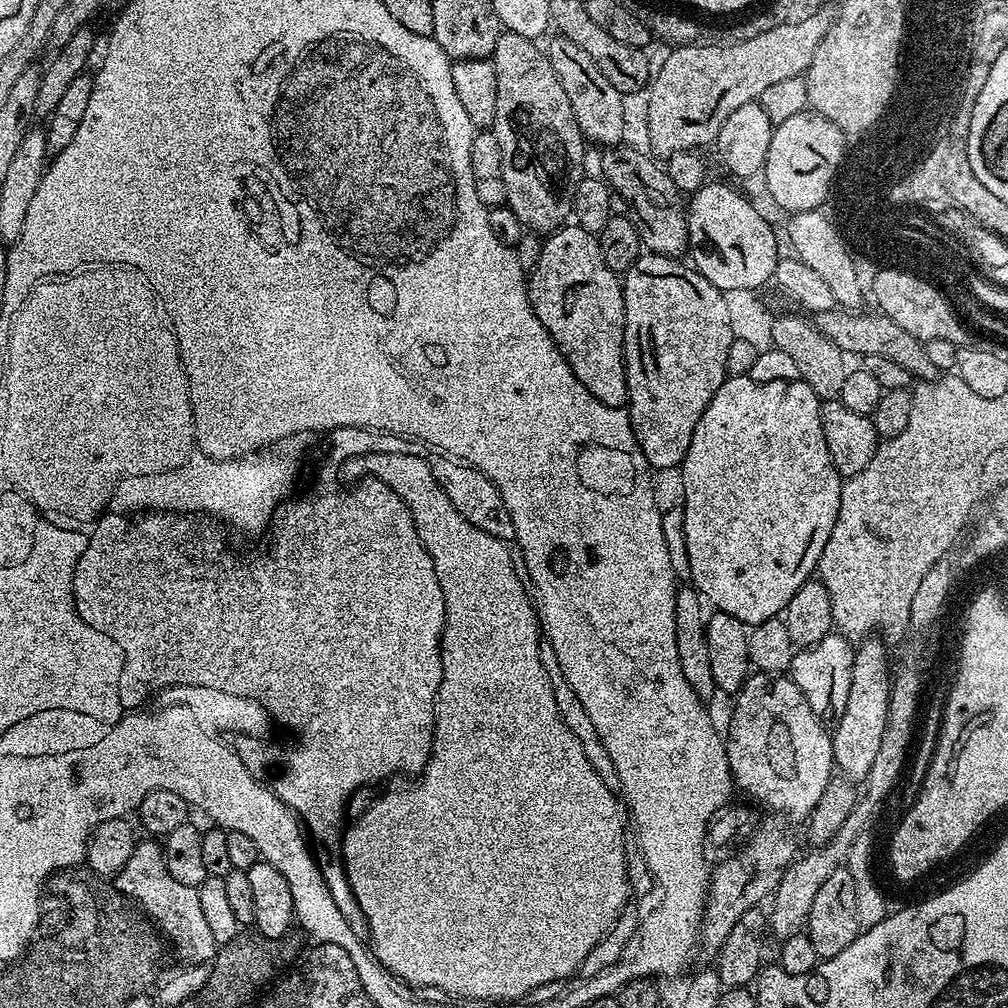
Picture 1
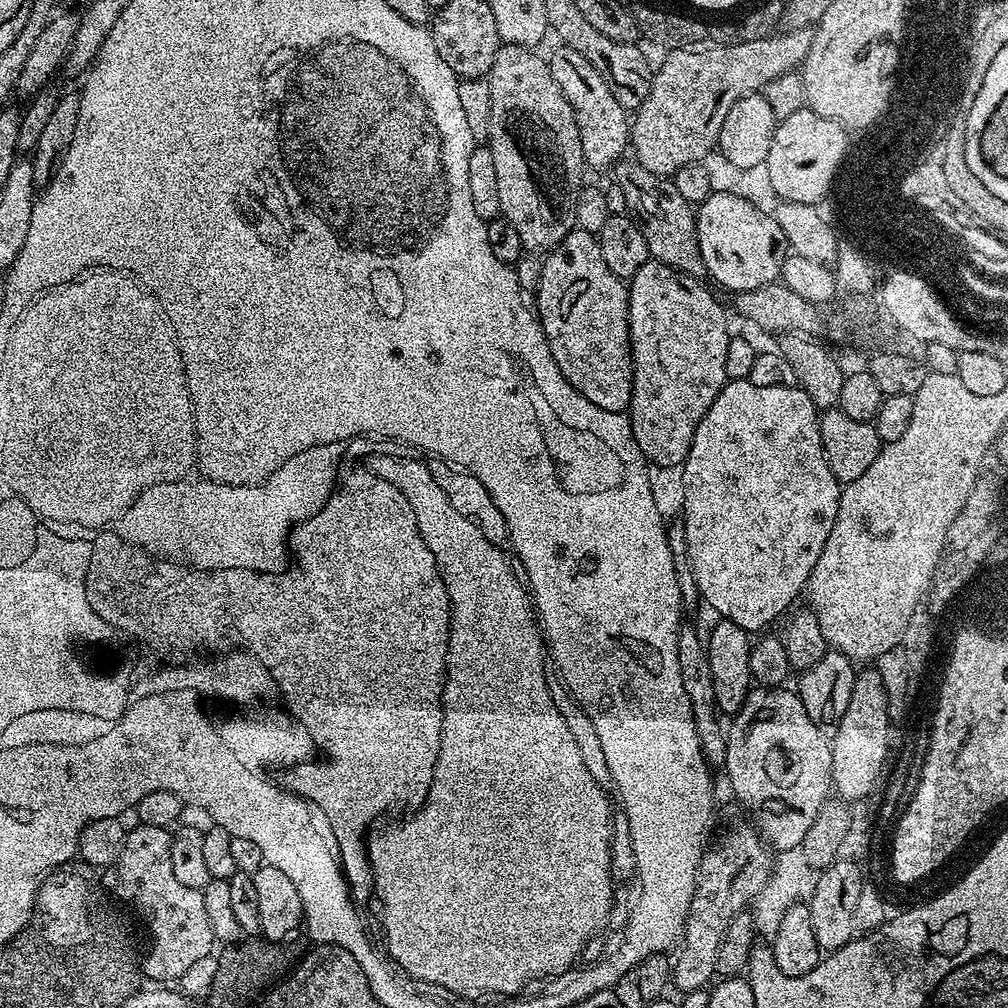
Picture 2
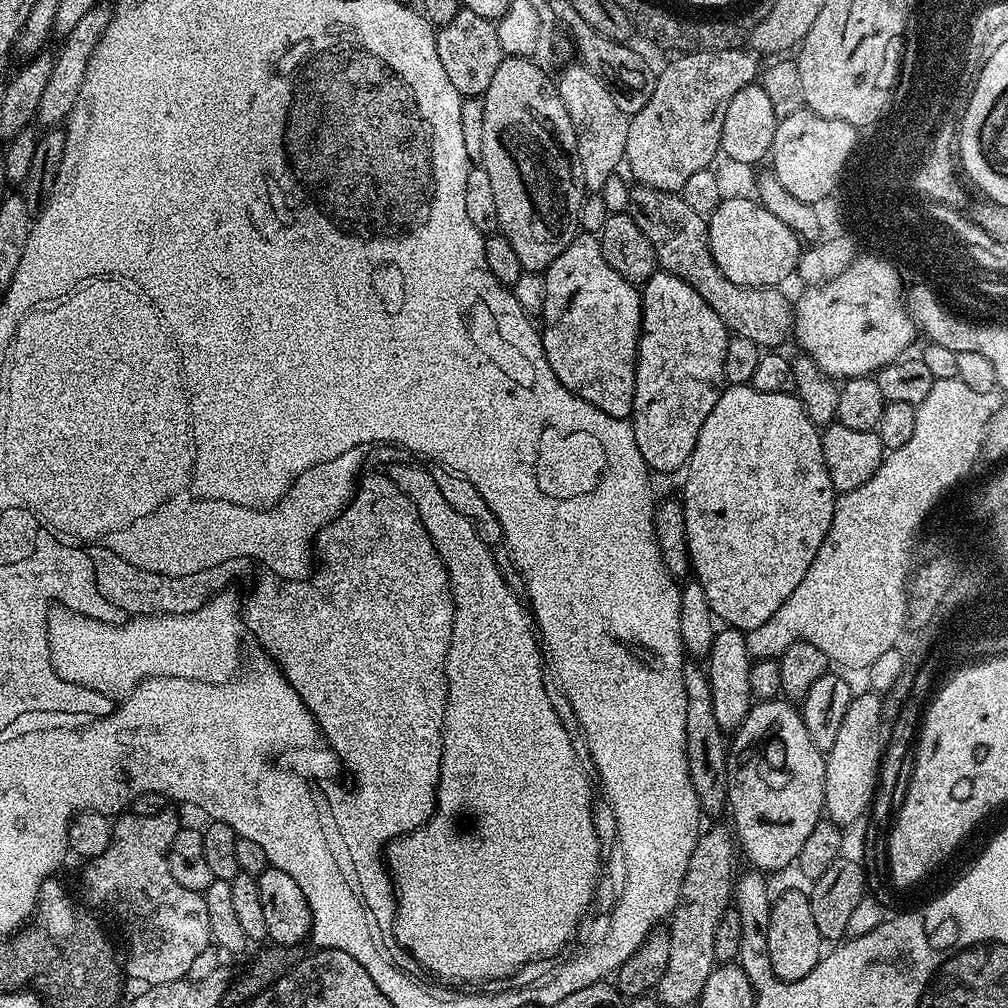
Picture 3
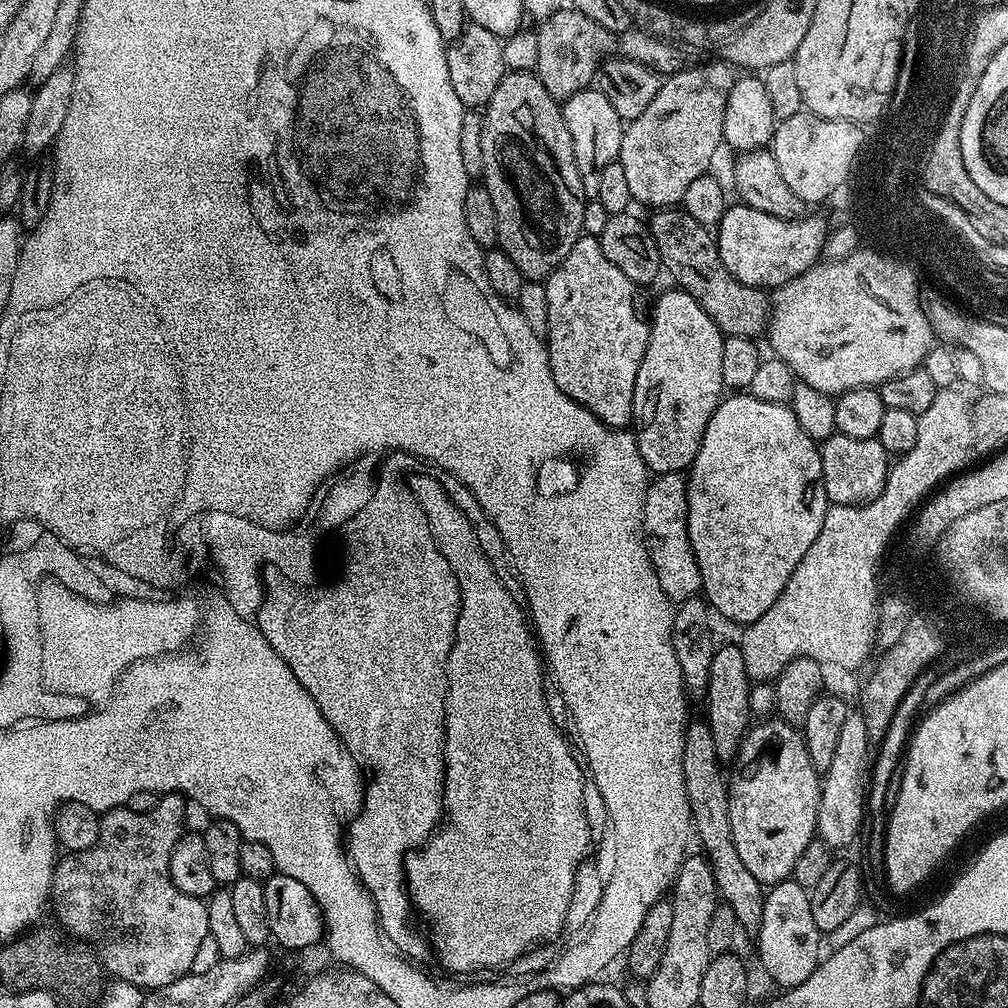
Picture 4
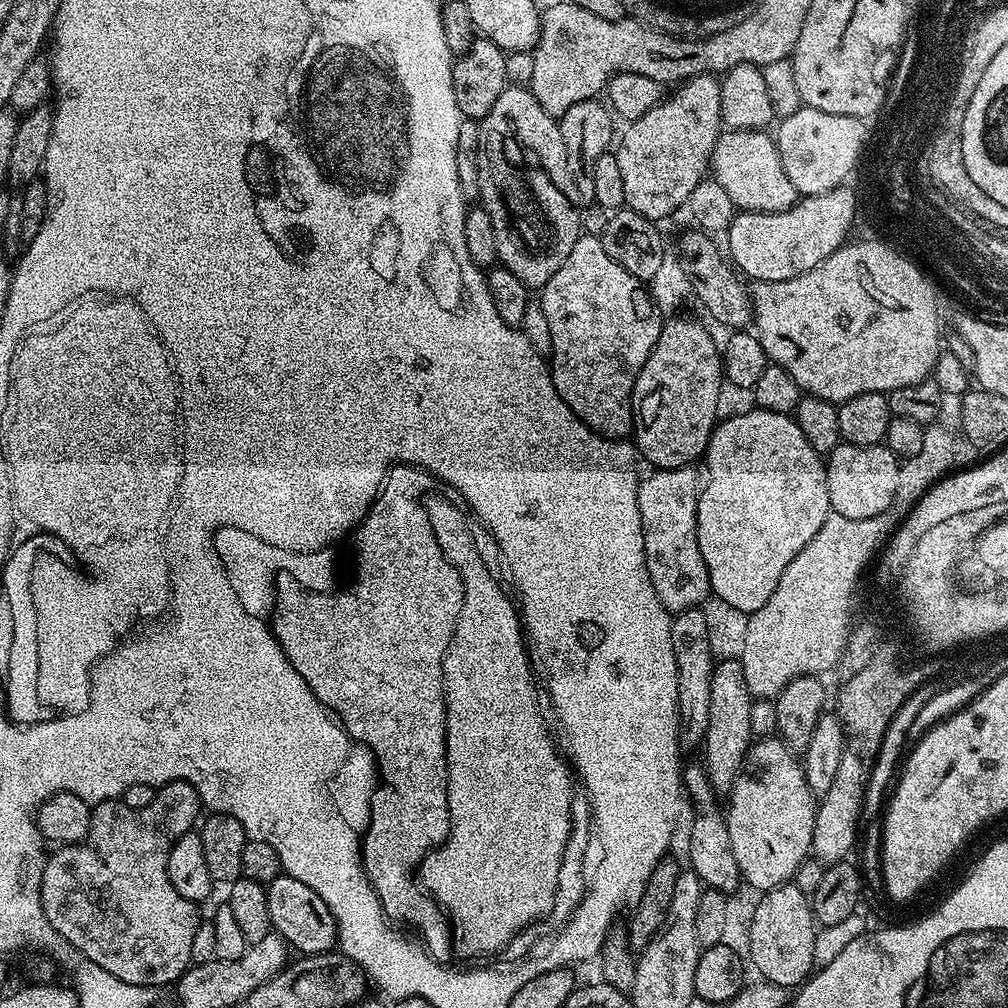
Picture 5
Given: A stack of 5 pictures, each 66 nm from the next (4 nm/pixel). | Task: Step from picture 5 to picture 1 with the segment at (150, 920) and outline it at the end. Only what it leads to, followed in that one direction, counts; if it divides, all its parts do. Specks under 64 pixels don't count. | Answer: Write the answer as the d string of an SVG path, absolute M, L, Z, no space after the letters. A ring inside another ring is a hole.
M152 838L141 839L126 866L122 866L114 878L114 887L139 906L156 925L167 947L169 944L173 954L183 963L181 965L208 964L215 959L218 945L214 942L214 934L210 934L210 925L206 923L202 905L198 902L198 888L182 886L182 882L170 874L163 843Z

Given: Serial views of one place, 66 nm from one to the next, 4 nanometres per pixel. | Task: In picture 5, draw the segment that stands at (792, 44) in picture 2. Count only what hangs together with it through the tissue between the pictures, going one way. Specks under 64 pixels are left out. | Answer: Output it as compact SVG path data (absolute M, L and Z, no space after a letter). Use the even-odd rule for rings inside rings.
M715 75L690 77L675 90L669 100L661 99L642 118L631 121L620 145L618 140L614 148L622 172L625 205L653 222L687 205L694 186L705 179L712 150L722 135L722 94Z

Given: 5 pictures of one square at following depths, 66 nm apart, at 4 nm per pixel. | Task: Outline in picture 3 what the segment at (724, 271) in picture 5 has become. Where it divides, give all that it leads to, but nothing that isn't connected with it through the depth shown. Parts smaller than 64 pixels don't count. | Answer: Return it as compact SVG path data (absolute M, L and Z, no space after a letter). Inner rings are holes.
M646 186L631 191L633 216L642 234L654 247L657 265L665 272L682 278L705 299L732 336L750 338L764 350L776 350L794 332L794 304L776 286L751 288L738 286L726 278L710 251L707 219L691 209L679 193L659 191Z

